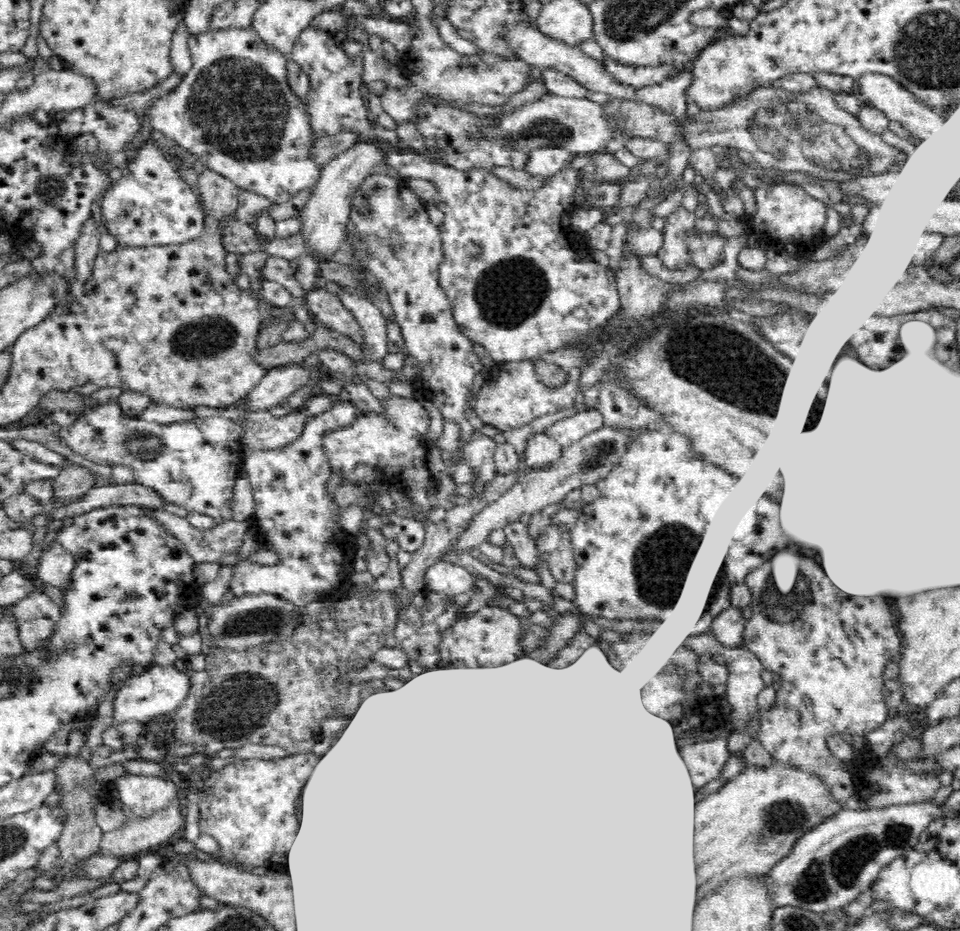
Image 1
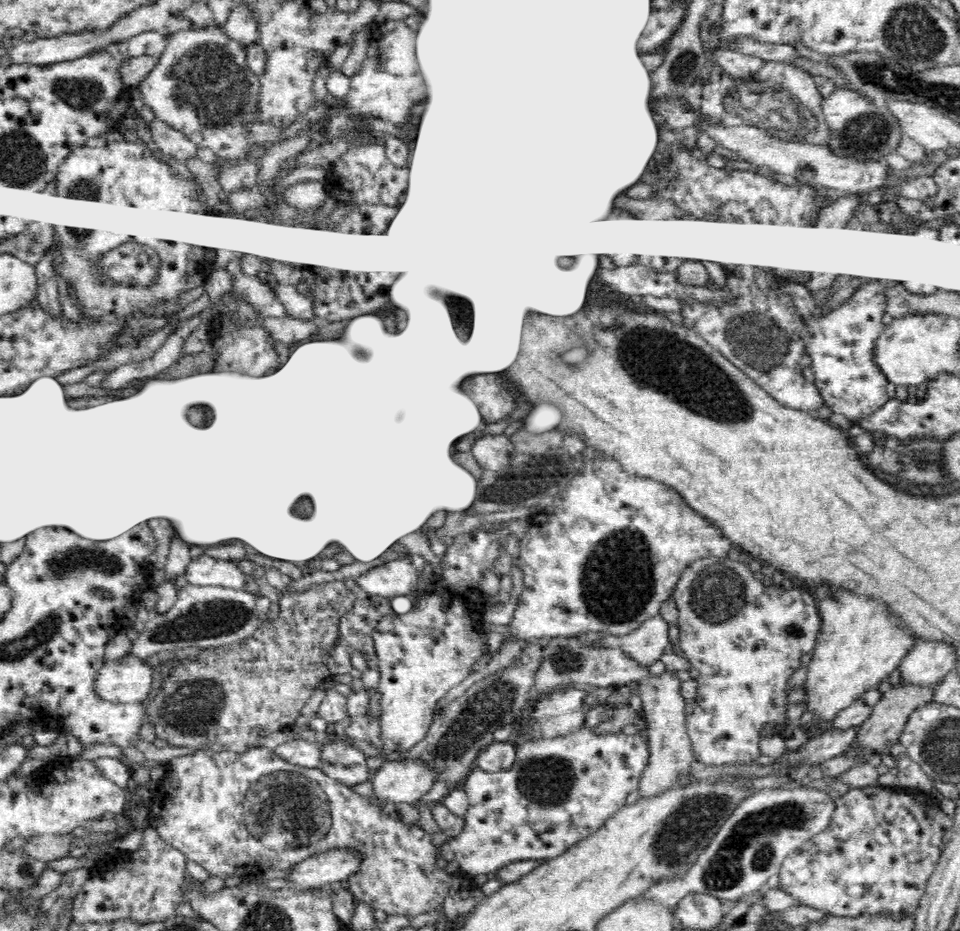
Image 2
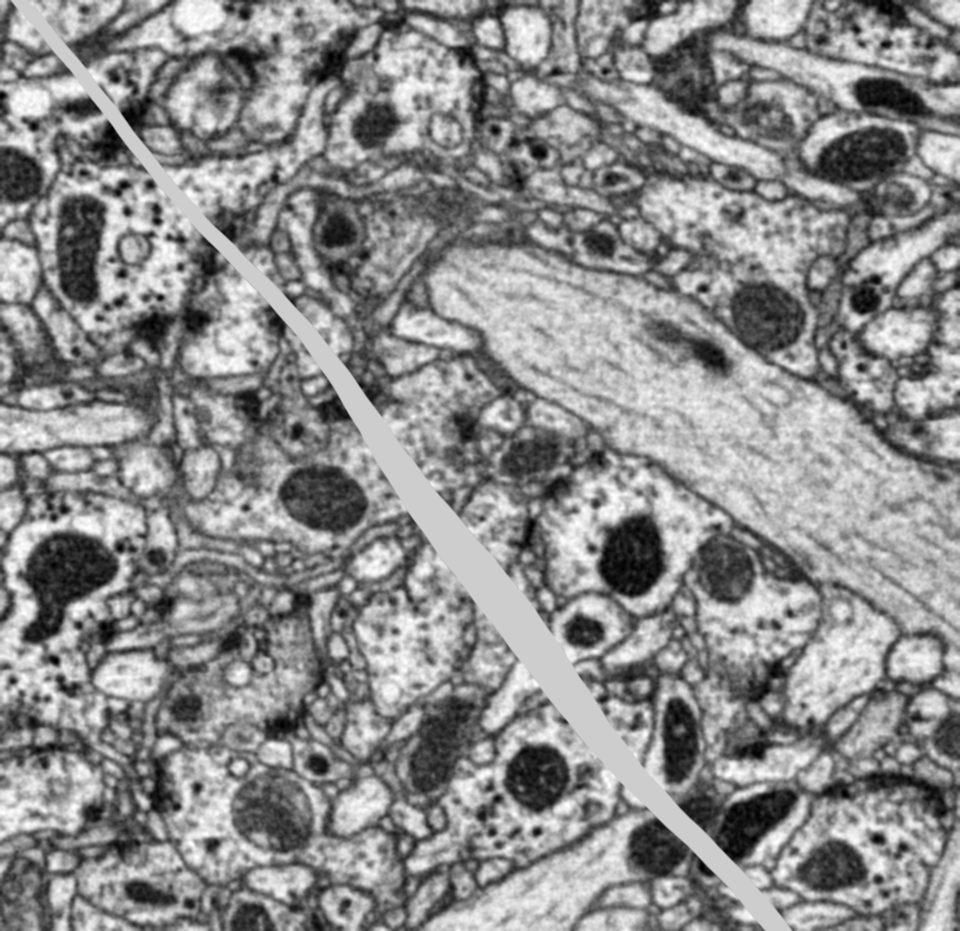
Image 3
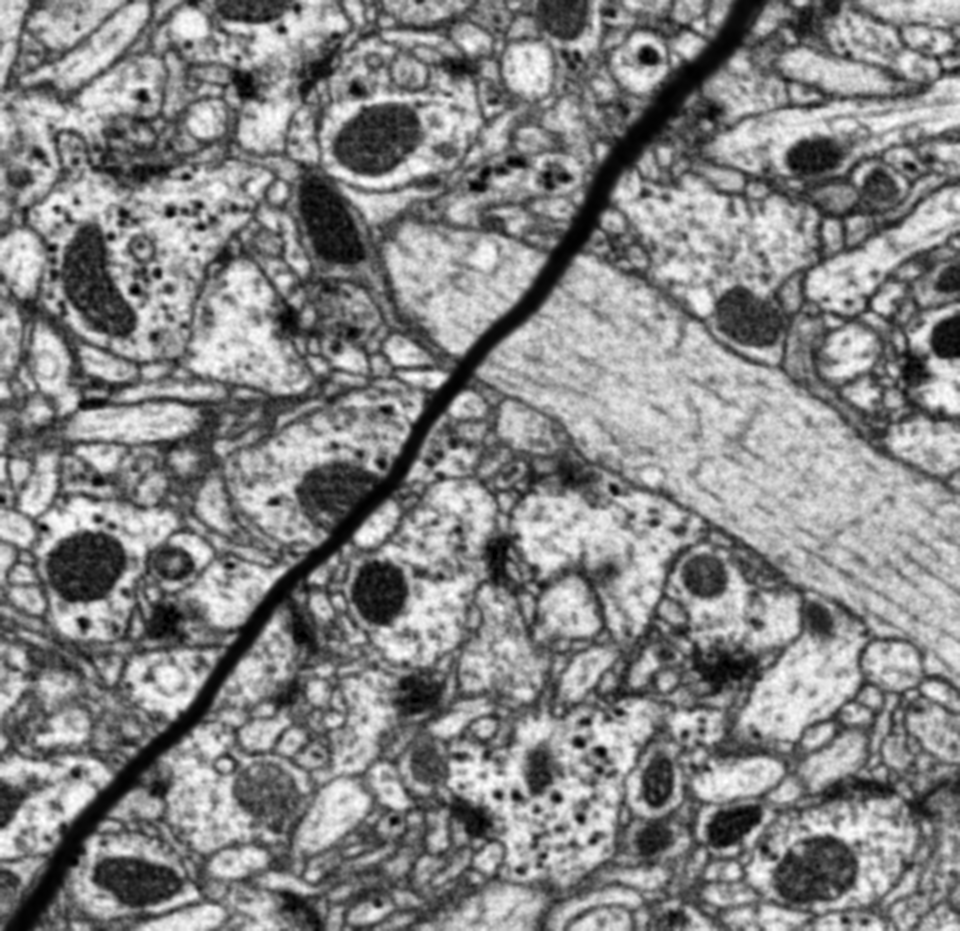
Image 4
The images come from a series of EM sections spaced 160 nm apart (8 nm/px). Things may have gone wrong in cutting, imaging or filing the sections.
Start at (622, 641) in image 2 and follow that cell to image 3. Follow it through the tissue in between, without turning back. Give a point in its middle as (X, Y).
(652, 633)

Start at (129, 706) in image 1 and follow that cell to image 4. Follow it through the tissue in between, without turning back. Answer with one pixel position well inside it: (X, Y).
(183, 686)

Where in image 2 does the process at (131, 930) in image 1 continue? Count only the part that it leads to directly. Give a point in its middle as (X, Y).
(145, 885)

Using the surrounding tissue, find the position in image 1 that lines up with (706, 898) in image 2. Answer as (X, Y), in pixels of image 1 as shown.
(788, 911)

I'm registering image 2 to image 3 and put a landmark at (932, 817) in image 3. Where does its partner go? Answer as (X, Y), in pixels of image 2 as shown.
(925, 826)

